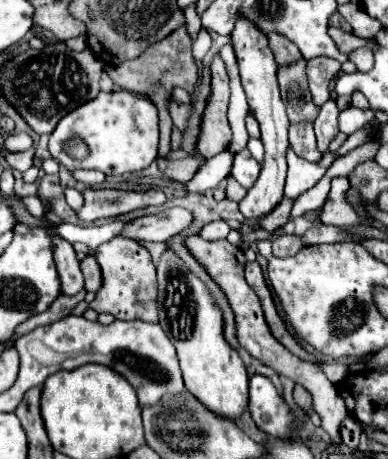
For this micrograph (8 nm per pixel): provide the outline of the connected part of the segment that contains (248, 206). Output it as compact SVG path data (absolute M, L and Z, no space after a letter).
M240 17L234 25L232 31L232 43L234 43L234 53L238 59L240 67L240 77L242 77L242 87L248 97L248 105L256 121L260 123L262 131L262 143L266 149L266 159L262 163L262 171L254 187L246 193L246 197L240 201L240 211L248 221L256 221L266 217L284 197L284 179L286 179L286 151L288 151L288 117L284 103L280 99L278 91L278 79L276 79L276 61L274 55L268 47L268 37L246 17Z

